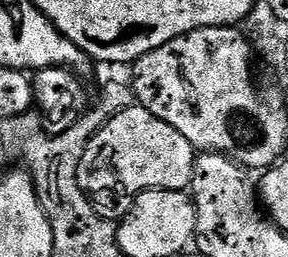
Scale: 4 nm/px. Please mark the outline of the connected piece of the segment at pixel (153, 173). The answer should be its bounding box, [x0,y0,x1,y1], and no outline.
[77,108,197,222]

